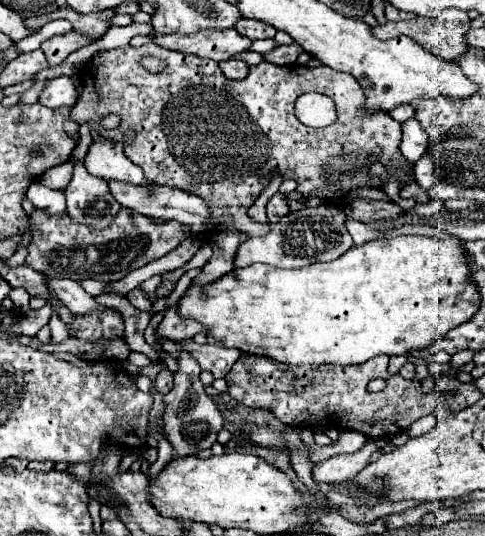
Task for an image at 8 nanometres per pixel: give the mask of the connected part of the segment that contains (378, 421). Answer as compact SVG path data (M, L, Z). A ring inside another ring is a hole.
M243 354L229 374L225 376L229 394L249 408L261 408L279 418L285 426L311 428L323 426L325 430L355 430L365 438L383 438L405 432L415 420L433 414L439 404L445 404L443 394L427 394L419 380L405 380L399 374L389 374L389 356L377 356L357 366L287 366L271 362L271 358ZM373 378L387 382L385 390L369 394L367 384Z

